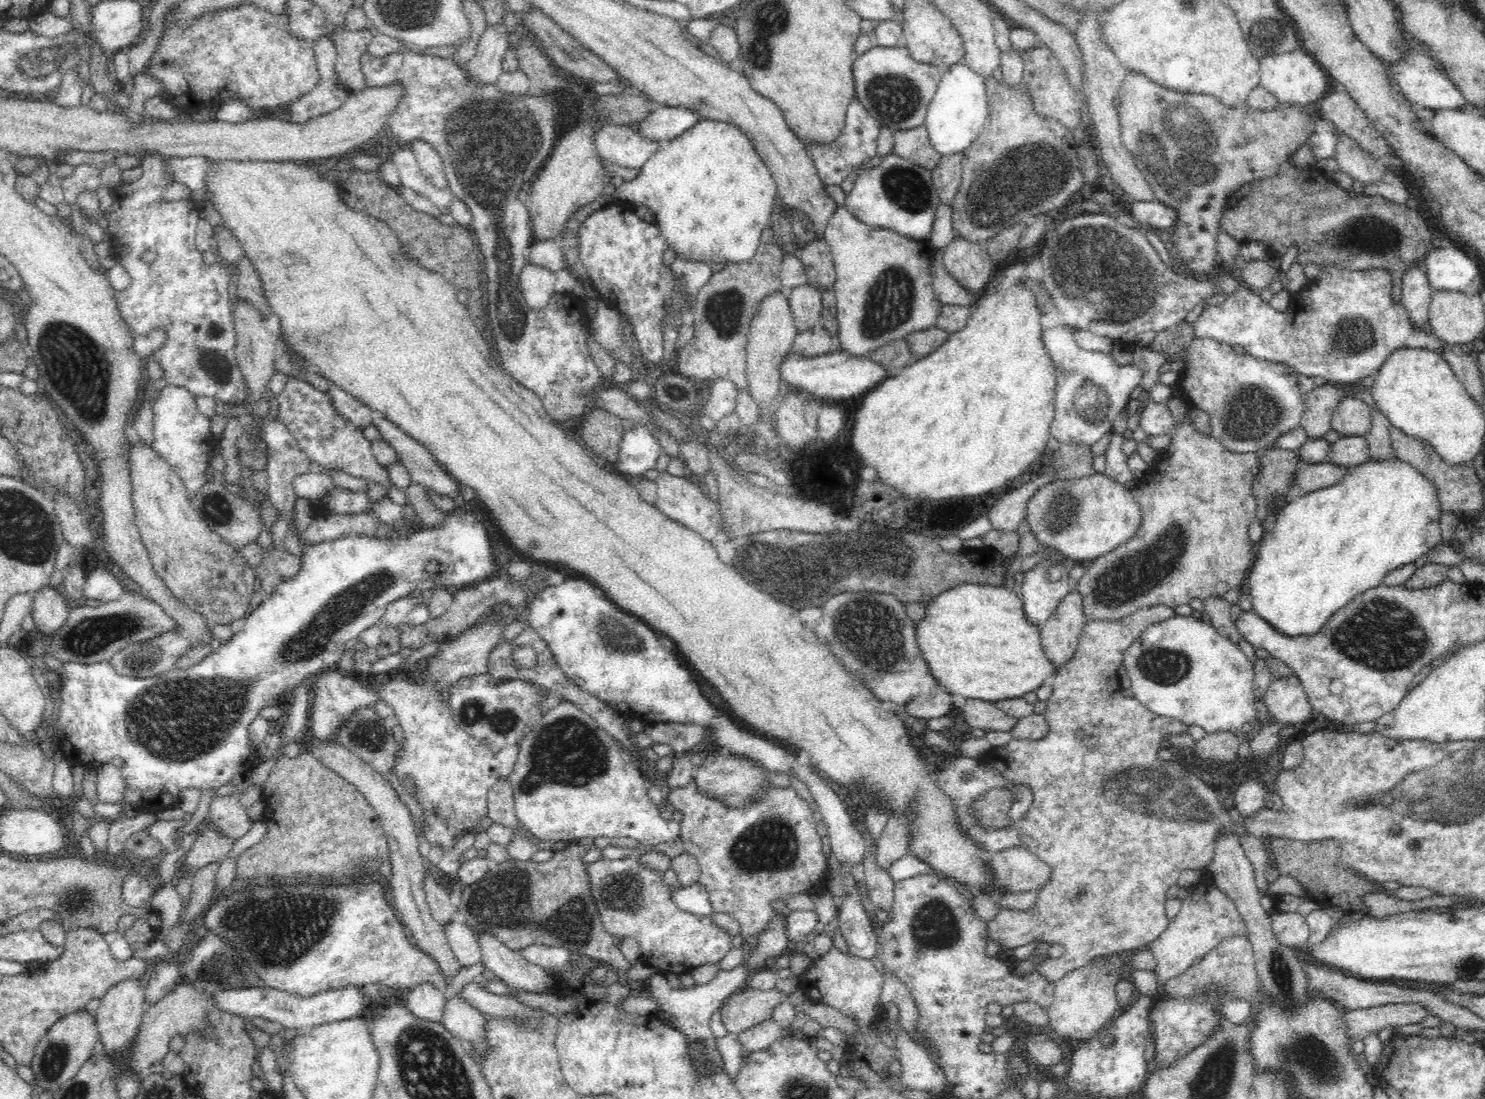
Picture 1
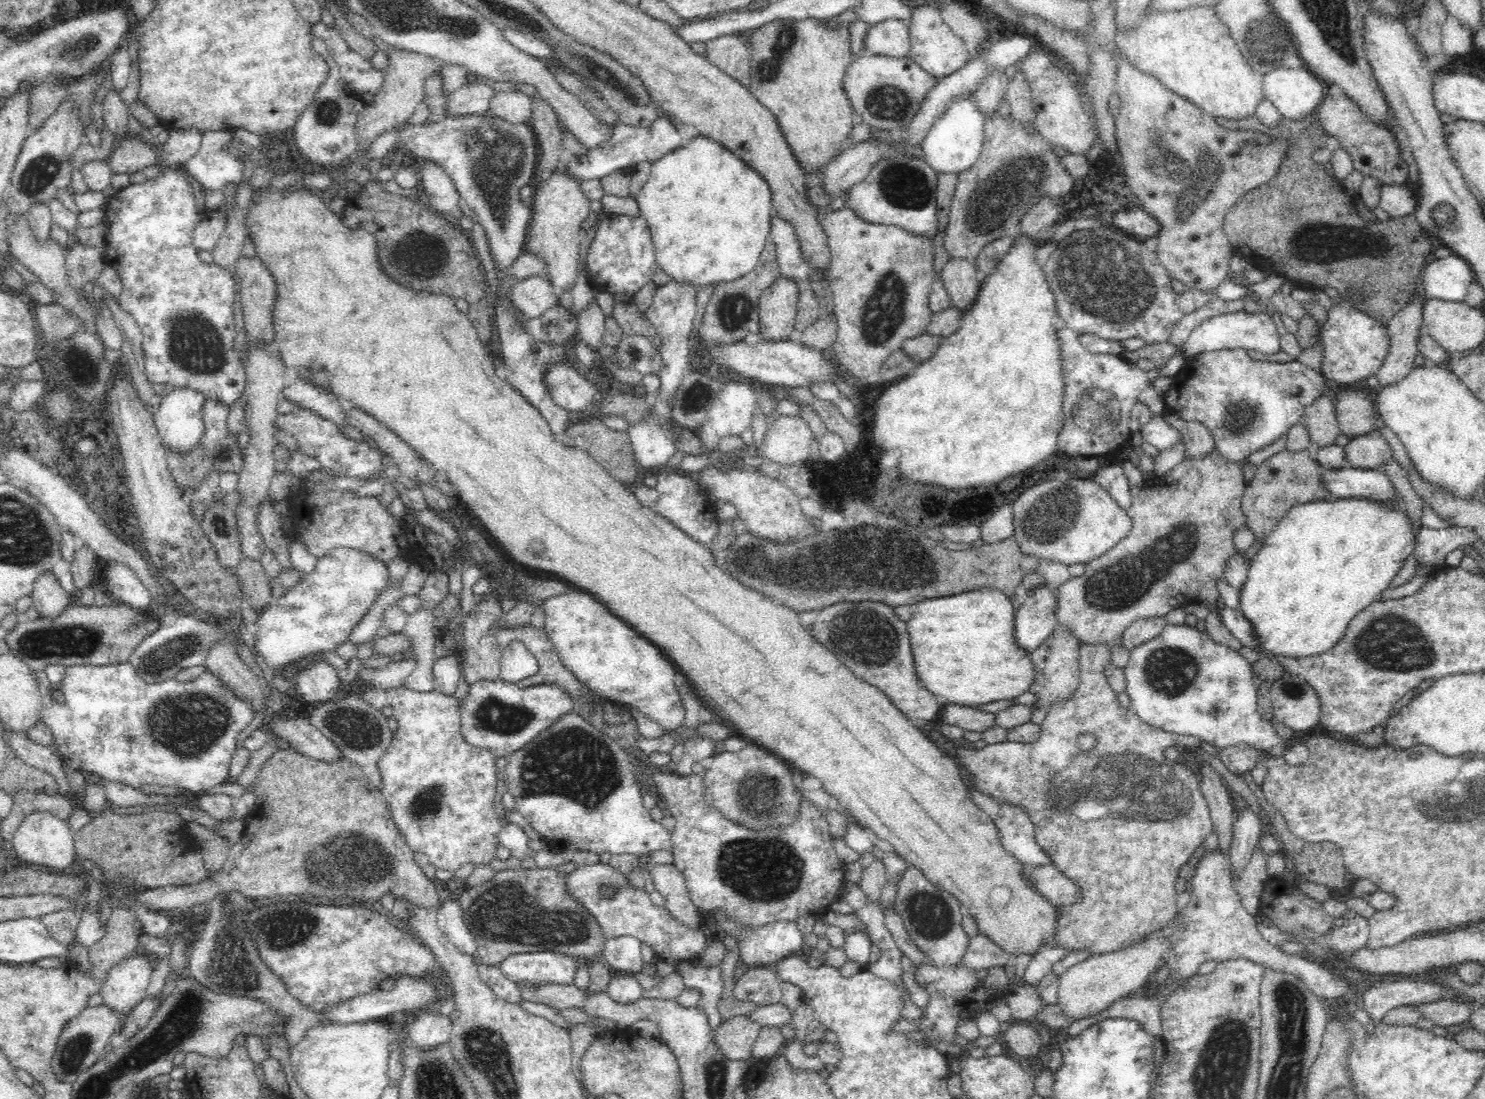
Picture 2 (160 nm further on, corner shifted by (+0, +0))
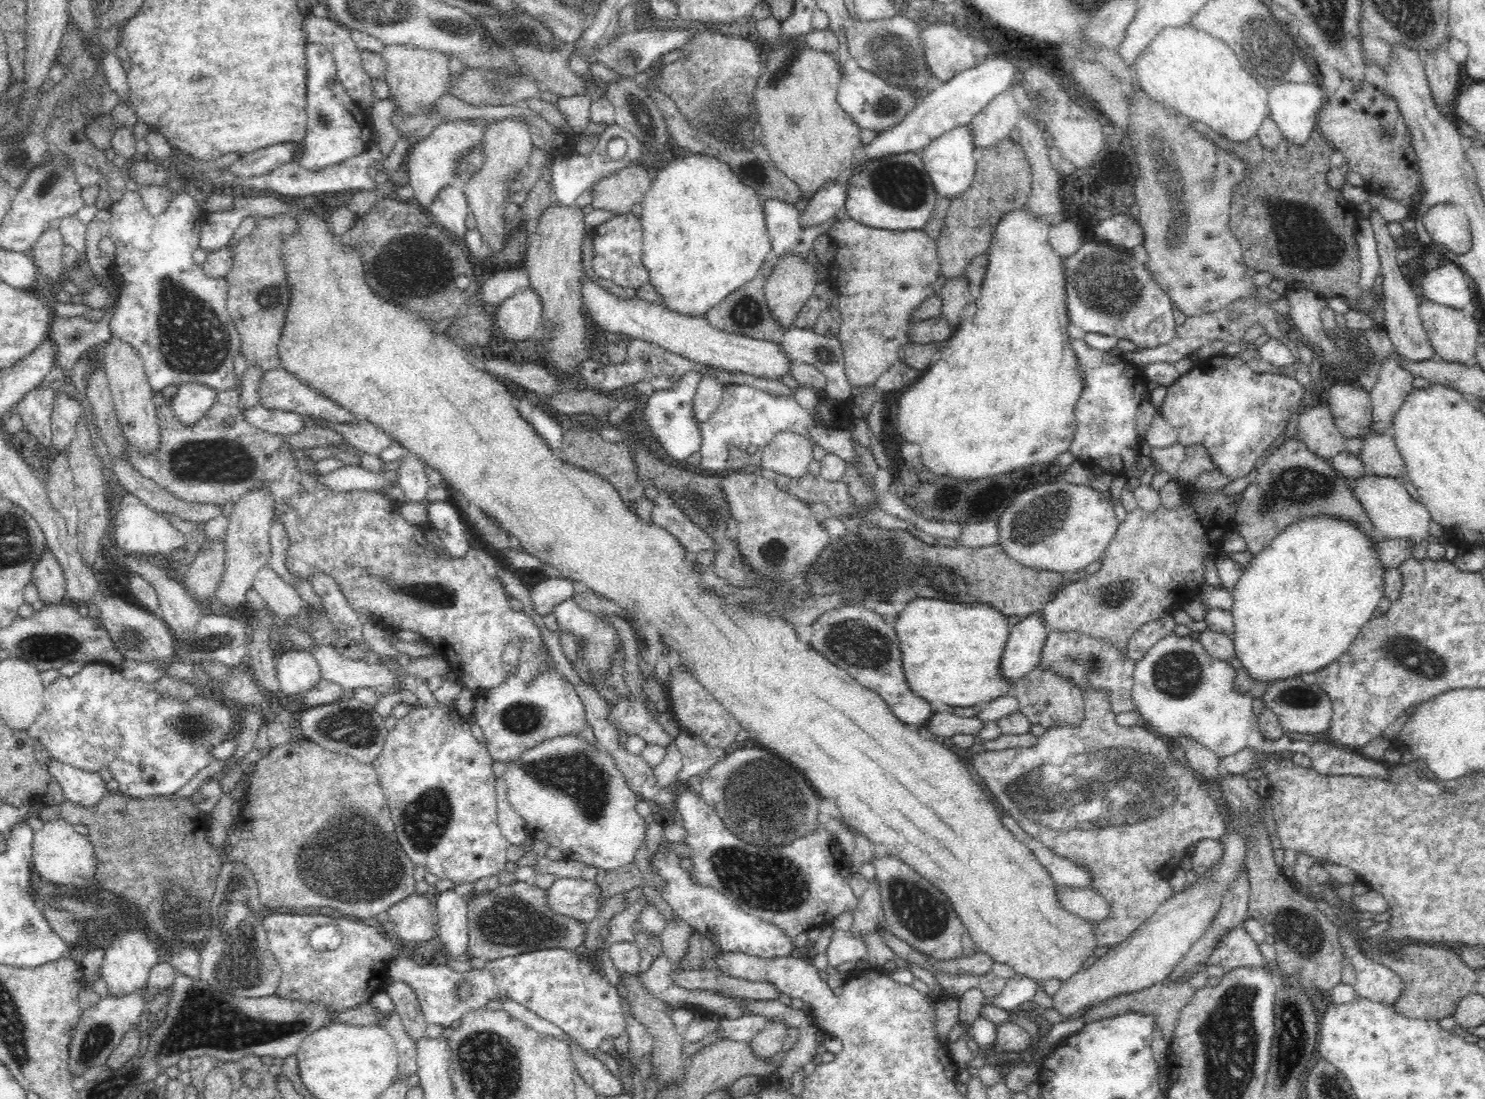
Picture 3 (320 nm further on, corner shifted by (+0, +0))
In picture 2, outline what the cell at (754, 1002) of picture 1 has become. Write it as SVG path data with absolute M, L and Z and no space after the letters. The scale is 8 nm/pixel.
M749 1014L735 1016L727 1021L723 1021L714 1030L713 1042L715 1042L724 1058L728 1060L748 1060L748 1062L754 1063L752 1059L752 1046L761 1028L762 1026L757 1022L749 1019Z

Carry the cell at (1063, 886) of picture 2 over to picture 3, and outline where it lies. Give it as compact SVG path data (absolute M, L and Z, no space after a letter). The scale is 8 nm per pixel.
M1056 886L1056 893L1066 910L1085 921L1100 922L1110 916L1110 903L1093 888Z

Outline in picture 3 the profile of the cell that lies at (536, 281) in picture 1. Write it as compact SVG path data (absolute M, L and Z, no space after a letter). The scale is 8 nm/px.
M528 288L508 298L495 309L496 330L512 342L539 340L536 335L542 321L542 298Z

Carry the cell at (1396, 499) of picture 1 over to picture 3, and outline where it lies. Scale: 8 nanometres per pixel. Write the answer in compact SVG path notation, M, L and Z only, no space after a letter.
M1323 514L1322 517L1306 518L1292 524L1290 527L1286 527L1266 548L1262 549L1262 552L1258 552L1253 556L1249 566L1244 567L1242 576L1231 590L1233 607L1230 611L1234 621L1232 639L1236 658L1240 660L1250 678L1258 682L1263 680L1263 682L1274 683L1278 680L1284 680L1284 678L1298 677L1300 674L1310 674L1324 666L1328 666L1330 662L1338 660L1338 658L1342 657L1342 654L1349 650L1362 626L1374 616L1374 610L1378 606L1380 598L1383 597L1385 570L1386 568L1383 568L1381 562L1377 559L1377 545L1375 542L1369 536L1366 536L1361 528L1356 527L1350 521L1342 521L1342 519L1328 517Z

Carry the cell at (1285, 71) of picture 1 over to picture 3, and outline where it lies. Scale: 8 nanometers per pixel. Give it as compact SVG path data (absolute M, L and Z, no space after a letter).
M1311 81L1308 83L1280 82L1278 86L1270 88L1268 98L1270 98L1268 102L1271 117L1281 130L1283 138L1289 140L1294 146L1302 146L1310 138L1312 130L1317 126L1319 110L1327 99L1323 87L1314 85Z

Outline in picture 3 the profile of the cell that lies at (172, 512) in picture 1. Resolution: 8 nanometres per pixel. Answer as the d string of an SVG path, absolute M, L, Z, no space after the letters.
M111 336L104 346L104 357L101 361L111 387L114 410L124 438L142 455L155 453L161 439L160 427L157 407L152 401L155 392L150 387L142 357L138 356L130 343Z

